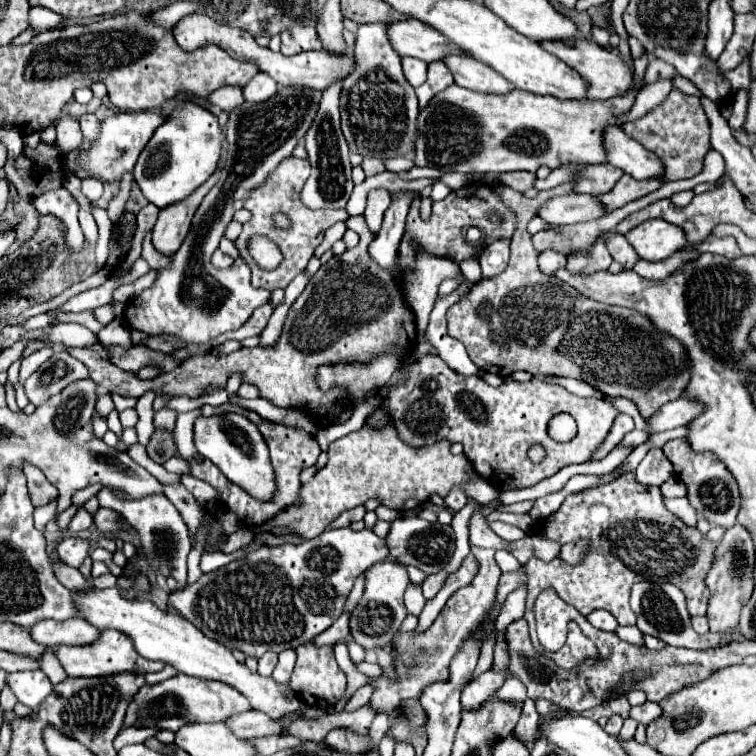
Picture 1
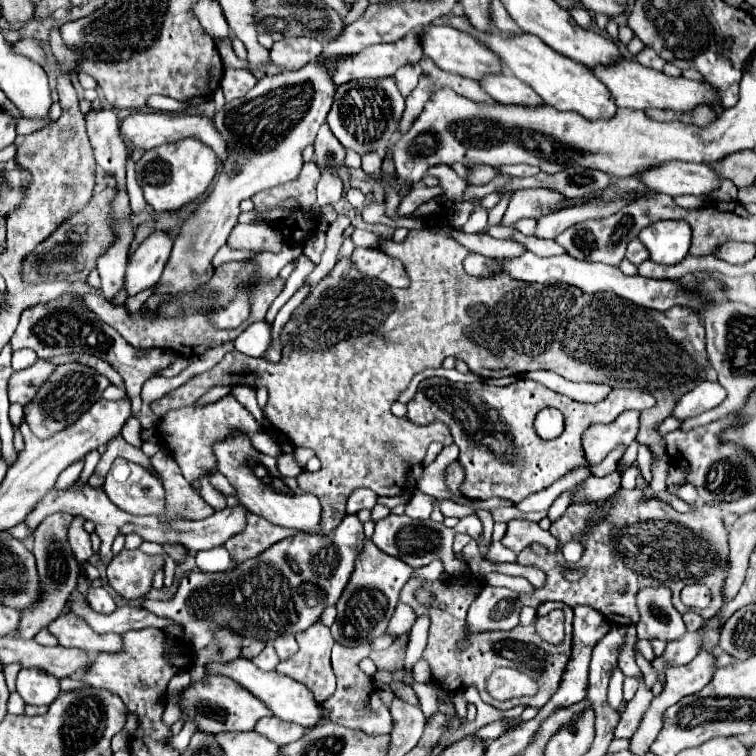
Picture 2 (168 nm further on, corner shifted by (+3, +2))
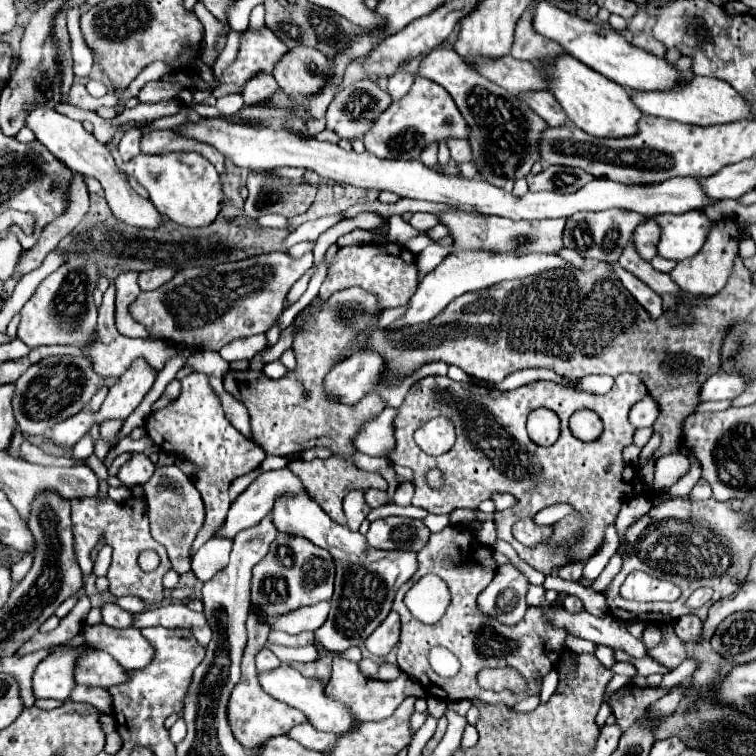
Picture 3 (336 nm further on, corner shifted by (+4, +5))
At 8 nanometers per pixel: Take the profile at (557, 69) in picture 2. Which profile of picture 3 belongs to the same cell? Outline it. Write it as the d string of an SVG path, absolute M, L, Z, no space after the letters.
M567 53L539 61L539 71L547 81L547 91L553 93L565 115L579 129L587 131L593 137L625 137L637 133L637 121L641 119L641 111L635 109L627 89L623 89L615 81L589 69Z

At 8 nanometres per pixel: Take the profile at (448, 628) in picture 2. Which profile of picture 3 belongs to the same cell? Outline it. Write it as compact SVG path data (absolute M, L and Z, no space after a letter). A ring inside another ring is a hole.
M449 525L447 529L431 535L429 545L425 549L421 549L421 553L417 553L417 561L419 561L419 567L417 567L415 575L405 585L401 585L401 589L397 591L395 601L393 601L393 609L401 615L401 639L397 645L397 665L401 667L401 671L405 671L407 675L413 675L427 693L431 693L443 701L445 699L449 699L449 701L481 699L487 703L505 703L505 705L513 707L515 703L519 703L518 696L507 690L501 693L485 691L475 683L475 675L481 669L511 665L523 677L527 677L527 681L533 677L533 673L539 673L537 677L533 677L533 681L529 681L529 693L539 695L543 677L555 669L557 659L565 651L567 631L561 627L555 627L545 617L543 609L539 609L539 607L529 607L525 617L517 625L499 625L497 621L493 621L477 611L477 603L475 603L477 595L495 577L497 565L493 561L493 549L481 545L477 541L475 533L469 531L469 527L461 527L461 525L451 527ZM427 573L439 575L449 585L449 591L451 591L451 603L449 603L447 613L433 625L425 625L421 621L417 621L403 603L405 591ZM433 647L445 647L461 661L461 671L455 677L441 679L431 669L427 655L429 655L429 649L433 649Z

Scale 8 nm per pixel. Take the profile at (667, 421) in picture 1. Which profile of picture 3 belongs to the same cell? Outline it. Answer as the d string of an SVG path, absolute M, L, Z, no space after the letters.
M715 373L711 375L699 391L701 401L723 401L735 399L745 389L745 379L737 377L735 373Z

